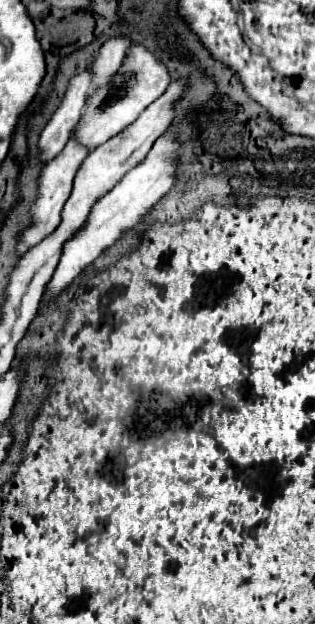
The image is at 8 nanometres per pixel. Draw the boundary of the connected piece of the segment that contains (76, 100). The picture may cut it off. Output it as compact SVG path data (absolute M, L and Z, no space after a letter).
M86 69L84 73L76 75L70 81L70 87L64 95L64 101L60 103L60 107L56 109L50 123L44 127L44 131L40 135L38 147L42 149L42 155L40 155L42 161L48 163L50 159L54 159L62 151L62 147L66 145L72 129L78 125L80 115L82 115L82 107L86 101L90 77L92 77L92 71Z

